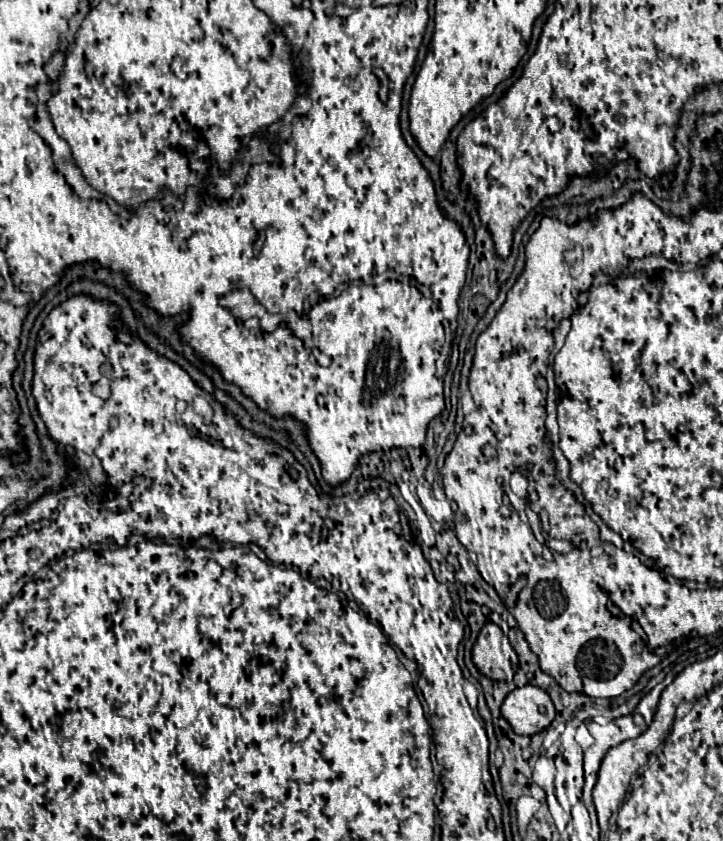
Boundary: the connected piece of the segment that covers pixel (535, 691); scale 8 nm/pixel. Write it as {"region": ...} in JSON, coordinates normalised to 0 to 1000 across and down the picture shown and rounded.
{"region":[[[728,813],[700,828],[694,837],[694,851],[705,859],[714,873],[736,875],[755,868],[769,847],[761,828],[750,818]]]}

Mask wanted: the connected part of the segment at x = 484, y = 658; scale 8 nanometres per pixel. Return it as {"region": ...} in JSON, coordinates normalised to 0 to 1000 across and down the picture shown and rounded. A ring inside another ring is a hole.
{"region":[[[675,740],[653,773],[653,785],[661,797],[678,809],[708,811],[712,797],[710,790],[716,788],[716,780],[708,771],[703,756],[692,749],[692,744]]]}

